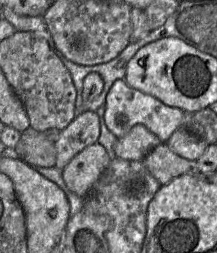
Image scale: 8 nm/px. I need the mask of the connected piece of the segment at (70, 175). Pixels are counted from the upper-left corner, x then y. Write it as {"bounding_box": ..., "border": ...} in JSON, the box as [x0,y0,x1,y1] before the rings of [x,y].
{"bounding_box":[62,142,110,198],"border":[[[98,142],[85,147],[62,170],[67,188],[77,196],[85,198],[110,160],[106,149]]]}

